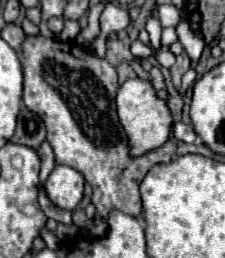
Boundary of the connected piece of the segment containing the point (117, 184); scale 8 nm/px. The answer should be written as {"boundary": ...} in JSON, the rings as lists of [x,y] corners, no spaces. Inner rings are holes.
{"boundary":[[[26,35],[22,45],[22,65],[24,65],[24,105],[34,111],[48,129],[48,143],[54,149],[56,163],[70,165],[78,169],[86,181],[92,185],[92,205],[96,207],[96,217],[106,219],[112,209],[130,213],[132,217],[140,217],[142,213],[142,201],[138,193],[138,185],[152,165],[158,163],[170,163],[172,155],[176,151],[174,141],[166,141],[162,147],[154,149],[152,153],[144,155],[142,159],[130,159],[128,155],[128,139],[124,135],[124,129],[116,117],[116,91],[118,91],[118,75],[116,69],[106,61],[98,59],[92,53],[82,49],[82,55],[72,43],[62,43],[54,39],[46,39],[42,35]]]}

